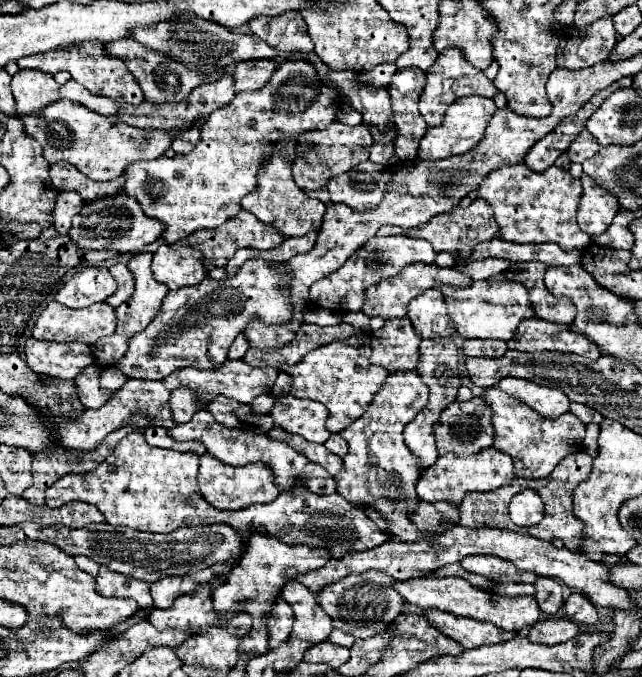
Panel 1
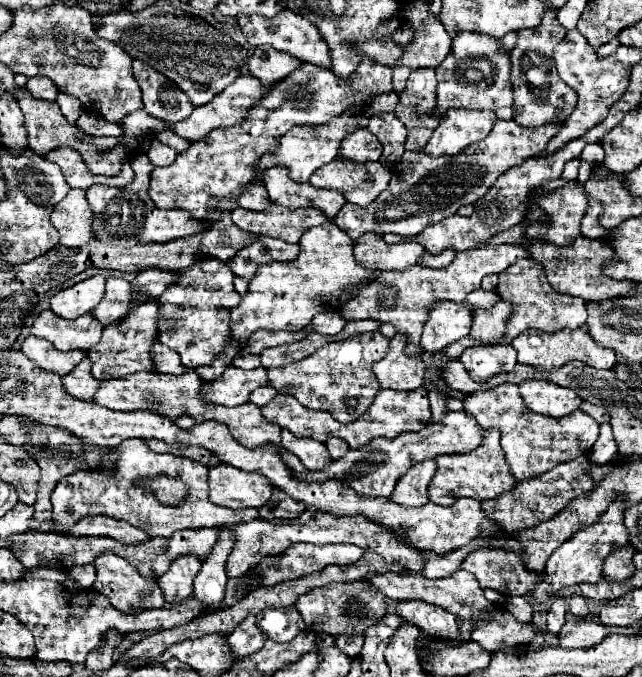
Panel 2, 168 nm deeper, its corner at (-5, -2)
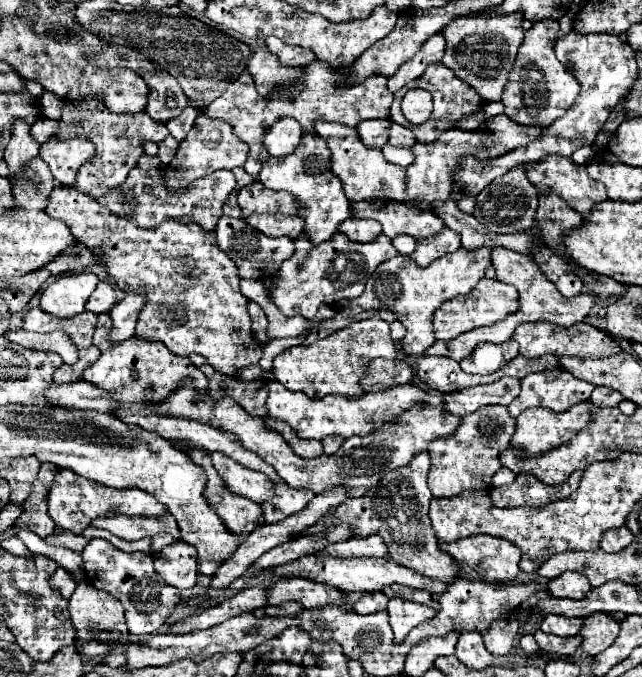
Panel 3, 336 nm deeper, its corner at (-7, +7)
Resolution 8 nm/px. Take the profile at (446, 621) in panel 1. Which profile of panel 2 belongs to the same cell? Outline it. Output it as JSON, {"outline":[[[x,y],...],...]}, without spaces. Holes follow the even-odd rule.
{"outline":[[[398,601],[394,613],[400,615],[404,621],[418,625],[424,633],[436,635],[440,639],[456,641],[460,637],[456,615],[448,613],[442,607],[434,607],[424,601]]]}

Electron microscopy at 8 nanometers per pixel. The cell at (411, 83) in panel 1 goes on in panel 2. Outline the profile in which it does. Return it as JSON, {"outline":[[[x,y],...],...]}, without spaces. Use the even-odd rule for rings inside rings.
{"outline":[[[434,69],[412,71],[396,113],[430,113],[436,107],[436,77]]]}

